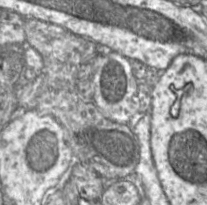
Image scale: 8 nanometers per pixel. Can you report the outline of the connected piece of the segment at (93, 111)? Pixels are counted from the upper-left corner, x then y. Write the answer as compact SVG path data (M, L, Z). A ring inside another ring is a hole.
M24 20L26 44L42 57L43 93L37 111L53 116L62 126L64 138L77 162L93 169L105 183L133 176L139 161L139 144L128 124L113 122L100 112L93 101L84 101L77 93L77 72L82 63L98 54L98 44L67 29L38 20Z

